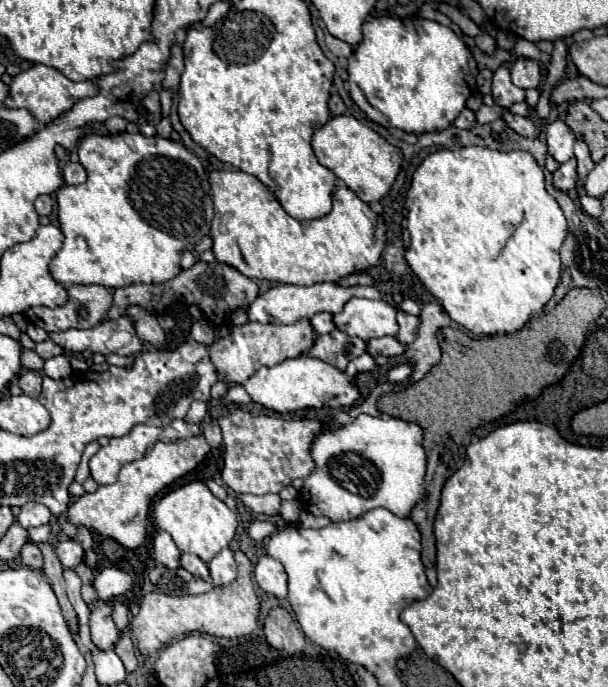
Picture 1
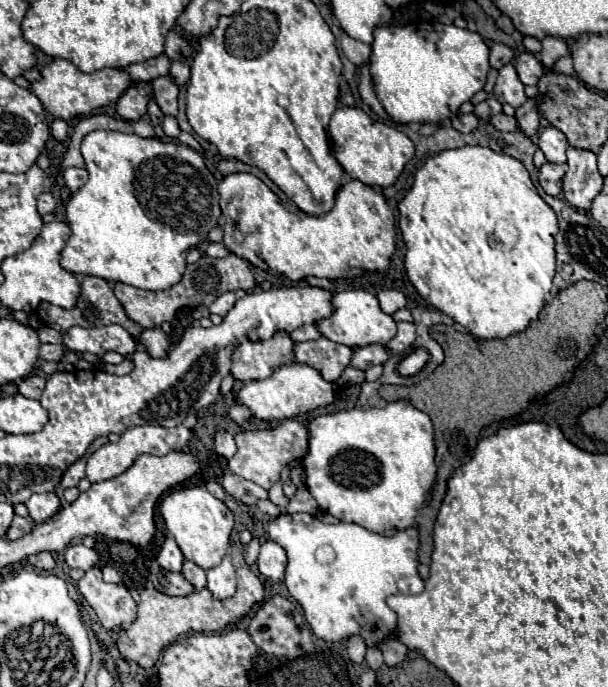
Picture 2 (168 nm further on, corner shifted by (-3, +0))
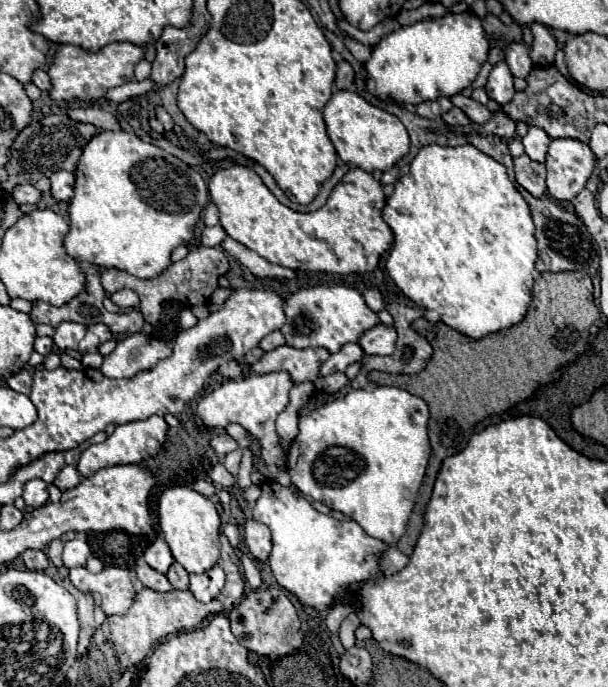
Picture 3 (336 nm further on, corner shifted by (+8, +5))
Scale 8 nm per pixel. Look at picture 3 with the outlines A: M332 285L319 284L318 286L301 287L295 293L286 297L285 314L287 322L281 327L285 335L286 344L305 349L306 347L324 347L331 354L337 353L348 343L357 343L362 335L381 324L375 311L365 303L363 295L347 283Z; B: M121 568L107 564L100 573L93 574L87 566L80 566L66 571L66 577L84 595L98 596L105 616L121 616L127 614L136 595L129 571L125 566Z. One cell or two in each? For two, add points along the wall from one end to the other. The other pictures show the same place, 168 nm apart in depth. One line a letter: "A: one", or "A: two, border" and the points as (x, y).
A: one
B: one

